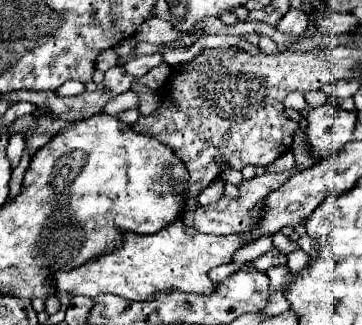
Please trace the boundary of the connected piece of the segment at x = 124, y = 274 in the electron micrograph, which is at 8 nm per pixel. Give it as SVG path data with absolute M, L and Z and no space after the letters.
M177 220L169 228L157 232L157 236L143 236L133 232L123 232L121 244L113 252L105 252L99 258L93 258L79 268L69 272L53 272L55 294L71 296L89 296L97 298L99 294L117 294L127 300L147 300L157 290L183 290L209 294L215 284L207 278L207 272L219 264L227 264L237 248L243 246L241 236L213 236L197 232Z

